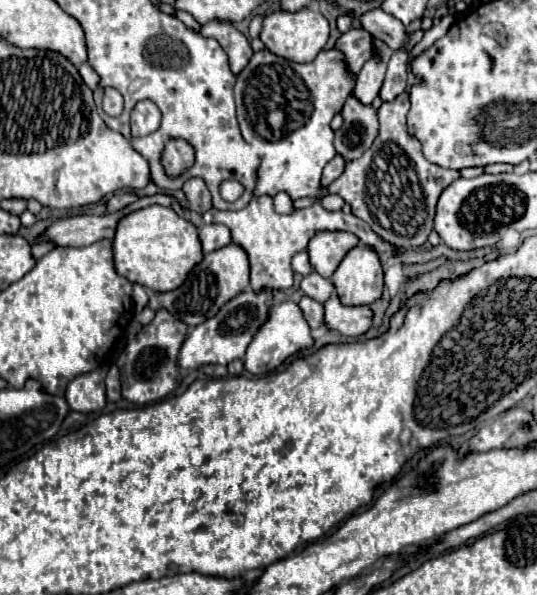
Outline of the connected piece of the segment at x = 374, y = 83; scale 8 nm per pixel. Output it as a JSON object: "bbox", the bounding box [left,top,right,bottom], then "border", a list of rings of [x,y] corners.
{"bbox":[353,41,393,105],"border":[[[373,41],[373,45],[377,45],[377,57],[373,57],[373,61],[367,61],[363,65],[353,89],[353,97],[363,105],[371,105],[373,99],[379,95],[379,89],[385,79],[387,61],[393,53],[387,45],[381,45],[381,41]]]}

